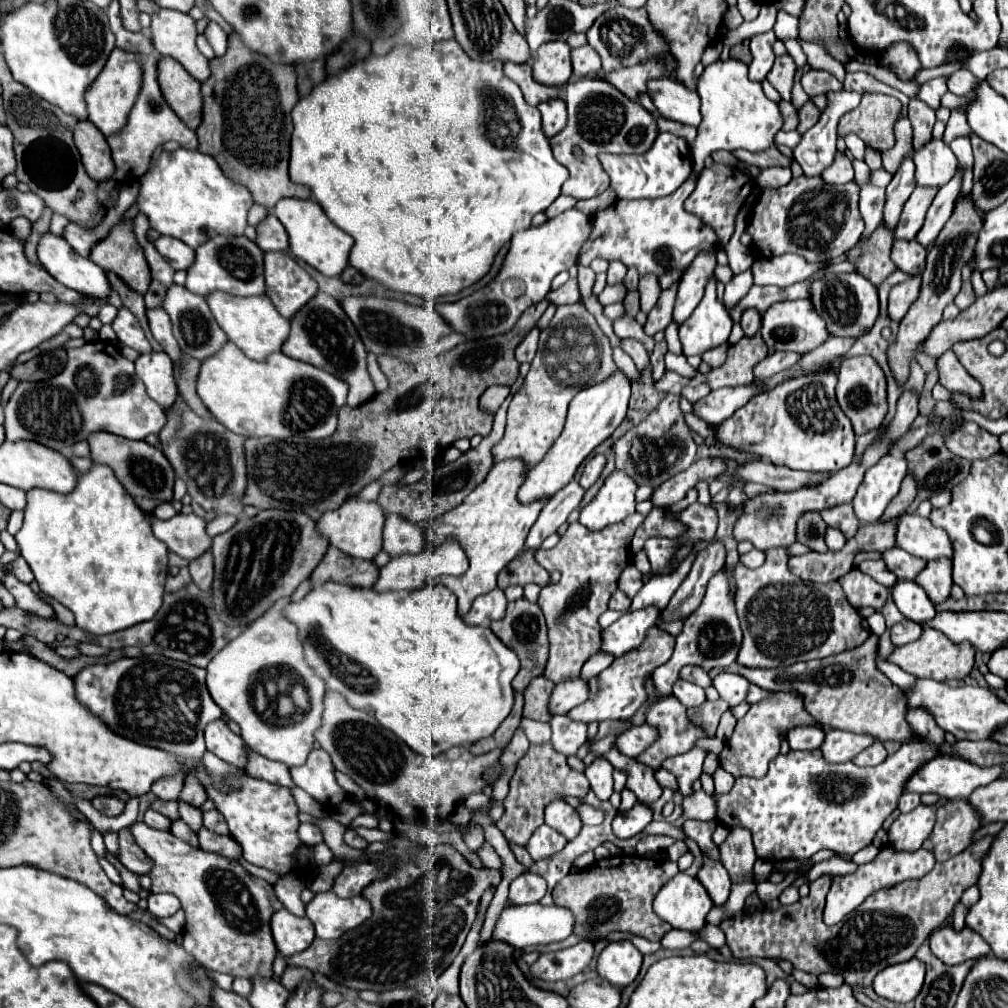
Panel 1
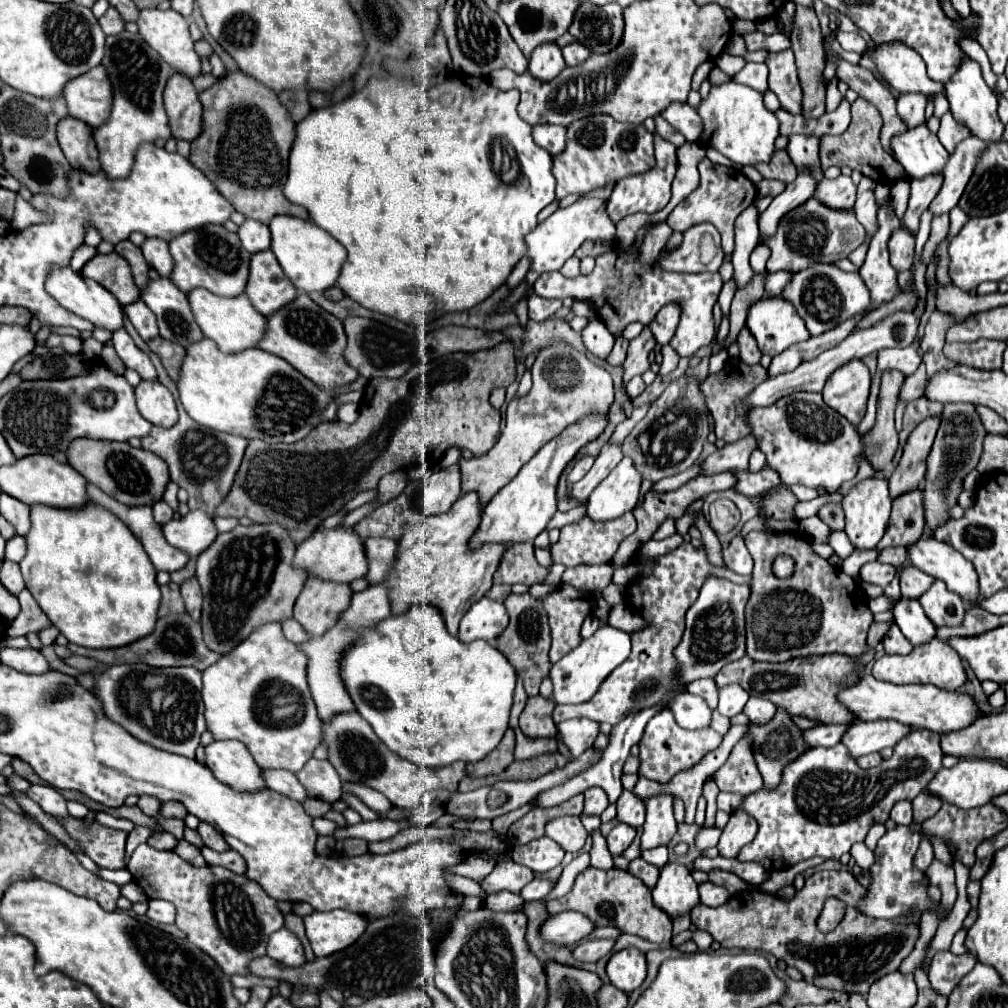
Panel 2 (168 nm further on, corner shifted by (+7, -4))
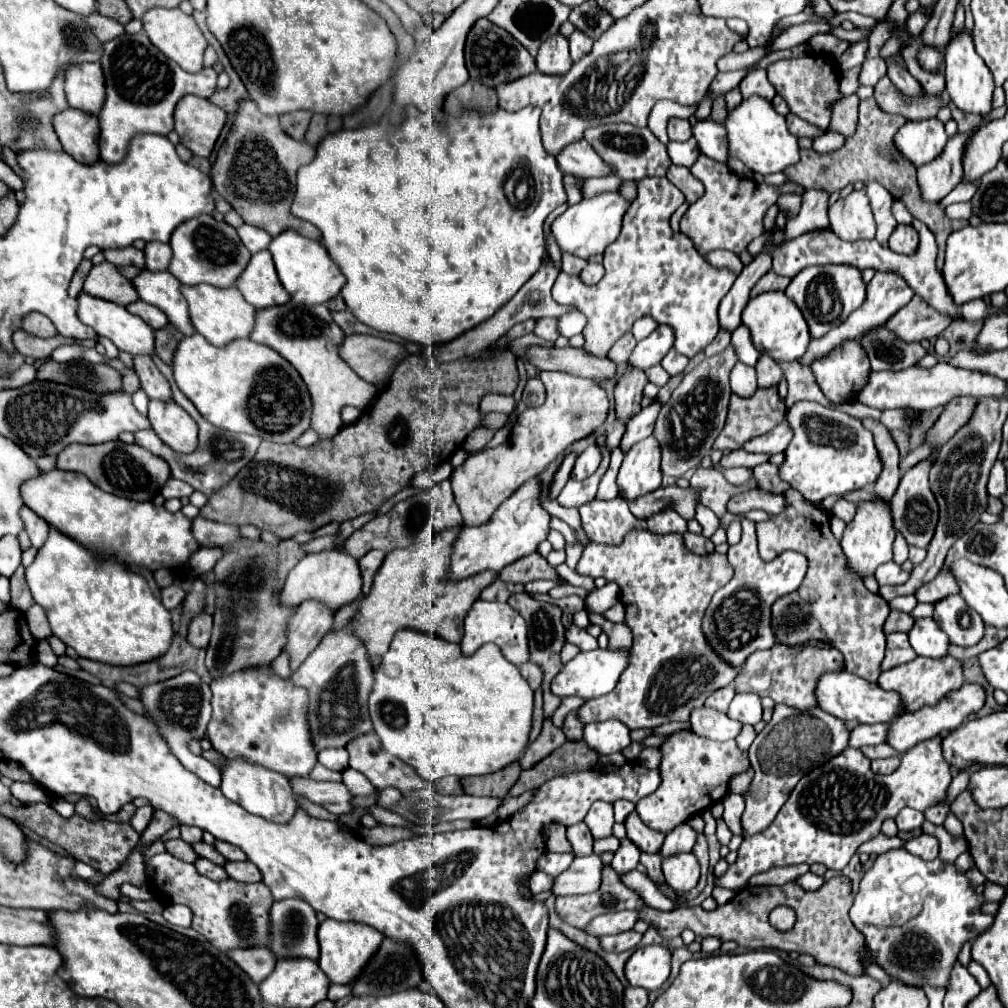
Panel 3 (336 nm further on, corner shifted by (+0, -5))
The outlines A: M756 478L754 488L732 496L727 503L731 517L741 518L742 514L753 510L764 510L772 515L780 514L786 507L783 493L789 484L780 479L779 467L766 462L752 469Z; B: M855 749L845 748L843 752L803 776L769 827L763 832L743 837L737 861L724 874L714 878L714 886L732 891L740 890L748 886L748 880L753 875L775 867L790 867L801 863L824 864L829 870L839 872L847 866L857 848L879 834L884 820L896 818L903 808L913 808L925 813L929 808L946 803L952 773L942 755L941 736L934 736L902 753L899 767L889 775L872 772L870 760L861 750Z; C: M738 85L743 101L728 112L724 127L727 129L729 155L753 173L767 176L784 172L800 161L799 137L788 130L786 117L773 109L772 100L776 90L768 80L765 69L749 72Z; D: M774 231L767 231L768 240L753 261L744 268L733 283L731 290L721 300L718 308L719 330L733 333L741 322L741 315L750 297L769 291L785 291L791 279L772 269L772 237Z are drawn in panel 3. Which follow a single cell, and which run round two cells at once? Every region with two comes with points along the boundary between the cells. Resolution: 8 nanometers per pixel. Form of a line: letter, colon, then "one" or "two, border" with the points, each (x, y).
A: two, border (755, 484), (763, 490), (770, 490), (781, 495)
B: one
C: two, border (743, 100), (752, 95), (758, 95), (771, 101)
D: two, border (771, 269), (749, 290), (750, 296)

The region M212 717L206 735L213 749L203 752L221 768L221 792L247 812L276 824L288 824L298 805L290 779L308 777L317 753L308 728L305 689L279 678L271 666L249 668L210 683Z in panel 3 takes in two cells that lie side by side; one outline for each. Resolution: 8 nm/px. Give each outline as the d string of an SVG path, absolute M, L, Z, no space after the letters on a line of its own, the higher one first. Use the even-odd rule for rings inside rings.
M271 666L249 668L210 683L212 717L206 735L214 750L227 759L243 759L292 779L308 777L317 753L308 728L305 689L279 678Z
M214 749L203 752L203 756L220 766L222 772L220 789L225 798L240 804L254 816L260 816L276 824L288 824L294 818L298 805L288 776L248 763L243 759L227 759Z

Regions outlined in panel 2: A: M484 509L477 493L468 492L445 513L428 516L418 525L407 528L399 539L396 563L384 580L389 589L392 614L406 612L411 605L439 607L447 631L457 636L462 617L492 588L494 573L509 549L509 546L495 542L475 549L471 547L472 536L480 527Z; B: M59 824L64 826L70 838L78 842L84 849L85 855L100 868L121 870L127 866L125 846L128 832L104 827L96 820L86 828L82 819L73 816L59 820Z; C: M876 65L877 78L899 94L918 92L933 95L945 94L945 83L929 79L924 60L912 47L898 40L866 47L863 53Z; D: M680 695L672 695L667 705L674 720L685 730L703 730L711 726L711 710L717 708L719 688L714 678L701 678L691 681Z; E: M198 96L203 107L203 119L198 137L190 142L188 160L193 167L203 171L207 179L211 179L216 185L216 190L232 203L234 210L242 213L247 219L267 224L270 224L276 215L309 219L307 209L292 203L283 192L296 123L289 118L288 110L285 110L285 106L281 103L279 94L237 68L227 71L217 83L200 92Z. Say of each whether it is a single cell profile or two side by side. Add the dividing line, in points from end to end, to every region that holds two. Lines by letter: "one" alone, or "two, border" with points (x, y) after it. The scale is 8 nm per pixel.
A: one
B: one
C: one
D: two, border (683, 689), (692, 694), (699, 695), (711, 709)
E: one

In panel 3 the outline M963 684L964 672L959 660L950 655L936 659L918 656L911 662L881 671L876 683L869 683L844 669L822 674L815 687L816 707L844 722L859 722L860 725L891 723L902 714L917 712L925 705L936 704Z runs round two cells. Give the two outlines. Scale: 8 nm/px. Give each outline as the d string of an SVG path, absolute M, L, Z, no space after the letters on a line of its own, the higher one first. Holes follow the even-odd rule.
M950 655L936 659L918 656L911 662L900 664L887 671L881 671L876 684L879 684L883 690L899 693L899 697L902 698L902 707L899 709L898 716L901 716L917 712L925 705L936 704L949 692L961 688L964 684L964 672L962 663Z
M847 670L827 672L822 674L815 687L816 707L824 712L832 714L844 722L859 722L859 724L886 723L898 717L902 707L902 698L898 692L883 690L879 684L869 683L861 676Z

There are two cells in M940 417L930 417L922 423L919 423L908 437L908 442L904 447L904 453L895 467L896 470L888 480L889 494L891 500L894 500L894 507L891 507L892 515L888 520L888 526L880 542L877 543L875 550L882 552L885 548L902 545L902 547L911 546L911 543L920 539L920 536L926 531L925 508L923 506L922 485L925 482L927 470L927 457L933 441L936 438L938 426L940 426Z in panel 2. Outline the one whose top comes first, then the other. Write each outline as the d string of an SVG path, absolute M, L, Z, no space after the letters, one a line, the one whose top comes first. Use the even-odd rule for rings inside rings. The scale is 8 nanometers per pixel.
M930 417L919 423L908 437L904 453L888 480L891 500L905 493L922 489L927 470L927 457L936 438L940 417Z
M922 489L905 493L893 500L894 507L891 507L888 526L875 548L879 553L897 545L911 546L926 531Z

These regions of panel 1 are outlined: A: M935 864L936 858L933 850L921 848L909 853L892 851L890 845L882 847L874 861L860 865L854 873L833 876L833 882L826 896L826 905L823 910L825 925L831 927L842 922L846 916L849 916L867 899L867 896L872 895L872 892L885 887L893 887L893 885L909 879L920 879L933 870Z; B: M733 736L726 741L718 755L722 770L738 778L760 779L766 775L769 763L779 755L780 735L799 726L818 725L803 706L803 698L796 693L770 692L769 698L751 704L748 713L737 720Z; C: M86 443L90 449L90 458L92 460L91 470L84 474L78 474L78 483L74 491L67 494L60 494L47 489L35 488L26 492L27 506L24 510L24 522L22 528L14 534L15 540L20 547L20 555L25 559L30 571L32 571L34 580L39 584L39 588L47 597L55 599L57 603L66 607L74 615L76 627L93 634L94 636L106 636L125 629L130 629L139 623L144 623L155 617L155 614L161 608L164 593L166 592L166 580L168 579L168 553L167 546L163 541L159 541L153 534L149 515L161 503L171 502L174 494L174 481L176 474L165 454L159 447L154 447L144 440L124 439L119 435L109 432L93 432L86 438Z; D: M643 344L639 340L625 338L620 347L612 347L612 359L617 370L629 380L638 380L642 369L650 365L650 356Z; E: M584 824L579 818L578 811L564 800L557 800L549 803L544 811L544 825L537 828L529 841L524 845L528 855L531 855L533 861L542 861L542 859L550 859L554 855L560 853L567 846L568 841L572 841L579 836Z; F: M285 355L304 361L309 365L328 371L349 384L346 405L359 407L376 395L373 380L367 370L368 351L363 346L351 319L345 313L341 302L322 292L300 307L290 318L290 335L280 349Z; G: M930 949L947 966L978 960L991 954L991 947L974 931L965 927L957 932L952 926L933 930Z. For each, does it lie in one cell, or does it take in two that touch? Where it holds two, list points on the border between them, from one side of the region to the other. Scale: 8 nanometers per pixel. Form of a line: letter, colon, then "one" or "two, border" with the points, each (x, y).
A: one
B: one
C: two, border (92, 463), (107, 466), (134, 503), (148, 515)
D: two, border (620, 345), (620, 348), (631, 359), (639, 372)
E: two, border (544, 824), (548, 824), (568, 840)
F: one
G: one

